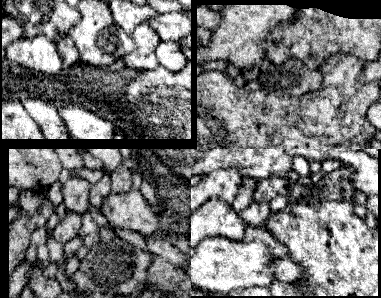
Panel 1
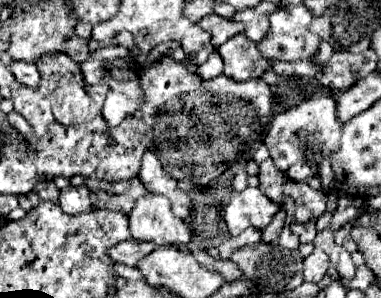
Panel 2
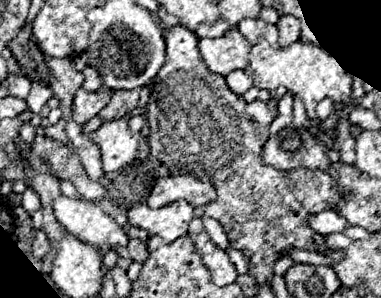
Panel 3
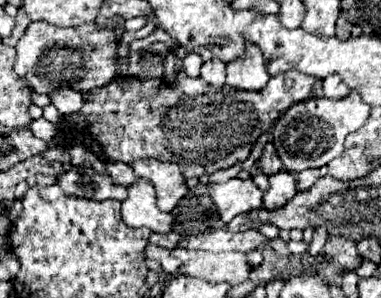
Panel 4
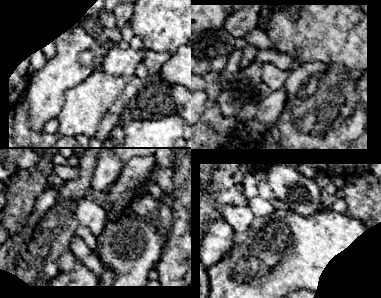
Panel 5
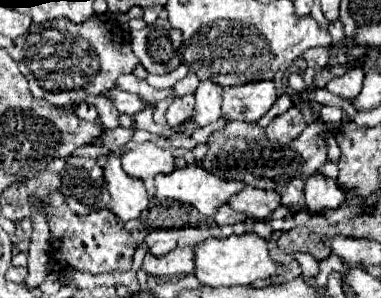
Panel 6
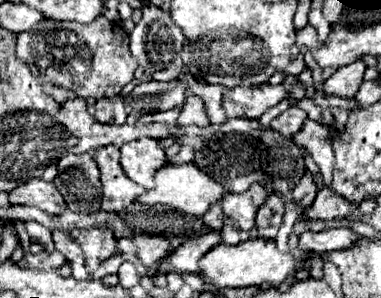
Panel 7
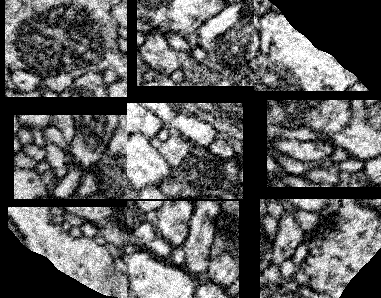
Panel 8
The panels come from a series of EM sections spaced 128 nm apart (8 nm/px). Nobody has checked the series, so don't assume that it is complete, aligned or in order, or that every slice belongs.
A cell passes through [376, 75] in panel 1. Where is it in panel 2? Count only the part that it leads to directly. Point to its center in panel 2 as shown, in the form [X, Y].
[26, 73]

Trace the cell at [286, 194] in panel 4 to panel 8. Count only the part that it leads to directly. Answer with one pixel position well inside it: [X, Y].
[174, 216]

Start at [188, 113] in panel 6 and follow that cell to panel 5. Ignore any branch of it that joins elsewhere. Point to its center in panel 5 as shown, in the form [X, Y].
[249, 183]

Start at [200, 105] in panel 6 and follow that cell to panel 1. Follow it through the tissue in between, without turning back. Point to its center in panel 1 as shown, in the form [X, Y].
[168, 54]

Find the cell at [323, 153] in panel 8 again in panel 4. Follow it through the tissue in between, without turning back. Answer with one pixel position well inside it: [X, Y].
[249, 71]

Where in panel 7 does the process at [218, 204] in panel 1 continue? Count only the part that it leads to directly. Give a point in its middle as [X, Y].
[119, 192]

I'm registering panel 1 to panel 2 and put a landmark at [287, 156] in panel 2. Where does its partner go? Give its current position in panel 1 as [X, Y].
[101, 154]

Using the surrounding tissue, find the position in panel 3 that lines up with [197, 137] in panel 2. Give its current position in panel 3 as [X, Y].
[195, 136]

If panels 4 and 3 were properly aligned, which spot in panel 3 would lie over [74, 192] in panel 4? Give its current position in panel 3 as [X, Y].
[226, 270]

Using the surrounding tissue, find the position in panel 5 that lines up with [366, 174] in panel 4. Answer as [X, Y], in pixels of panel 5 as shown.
[57, 262]

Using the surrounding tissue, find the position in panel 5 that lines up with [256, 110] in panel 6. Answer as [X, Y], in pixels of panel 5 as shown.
[182, 213]

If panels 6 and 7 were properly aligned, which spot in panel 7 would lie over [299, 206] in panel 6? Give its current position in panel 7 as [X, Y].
[300, 209]

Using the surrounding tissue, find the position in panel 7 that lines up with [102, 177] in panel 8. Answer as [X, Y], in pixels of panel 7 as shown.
[113, 224]

